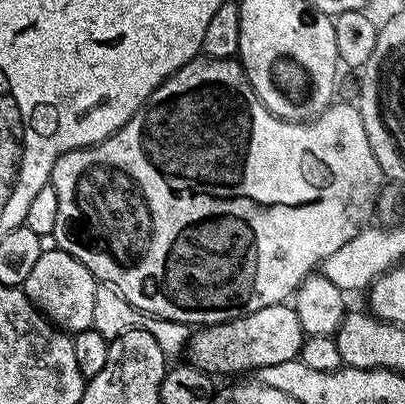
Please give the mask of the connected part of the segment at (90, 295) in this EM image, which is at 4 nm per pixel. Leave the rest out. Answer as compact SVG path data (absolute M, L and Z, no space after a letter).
M45 249L33 264L29 277L25 277L22 288L40 315L44 315L60 331L74 333L94 328L93 305L97 302L99 283L93 273L89 273L89 269L85 269L85 265L81 265L81 261L77 261L69 253Z

